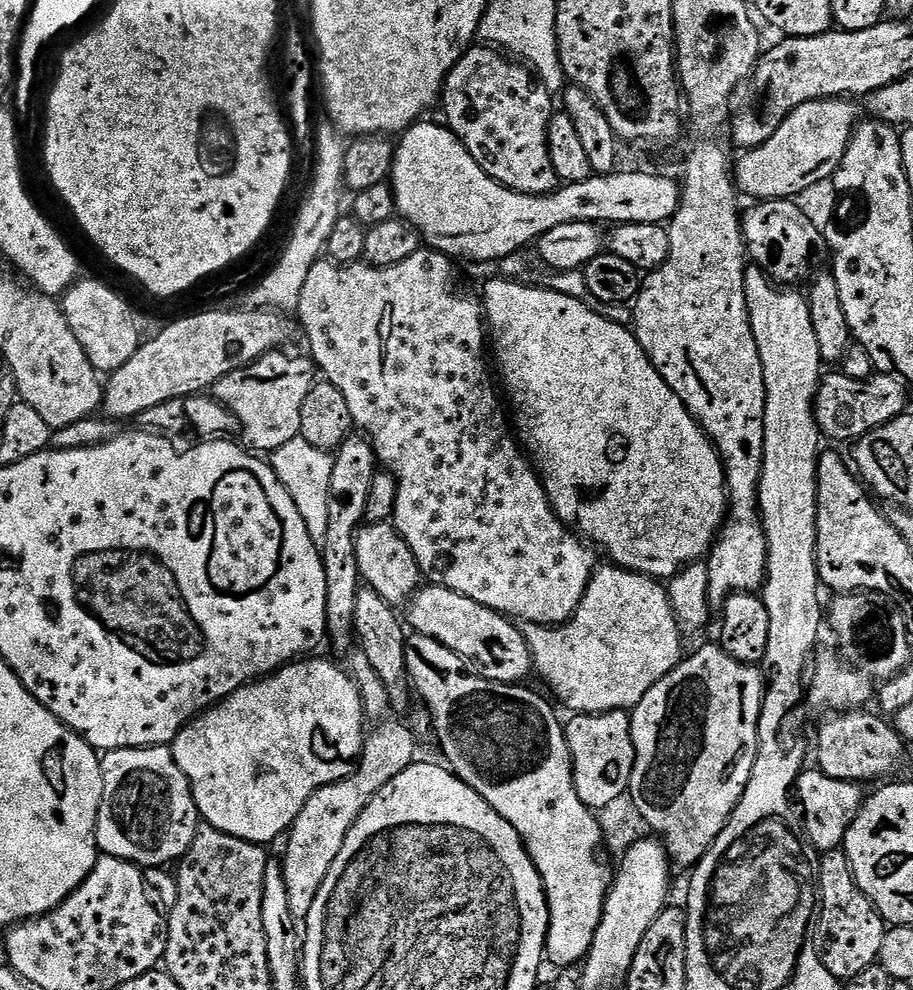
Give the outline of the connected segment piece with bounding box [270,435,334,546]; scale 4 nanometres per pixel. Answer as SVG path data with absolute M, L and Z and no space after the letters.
M300 435L290 438L278 450L270 454L270 463L274 474L278 474L278 482L286 486L286 494L294 498L294 506L298 506L298 514L302 514L302 522L306 522L306 530L310 530L310 538L314 538L317 546L326 542L326 530L330 519L330 478L334 475L334 455L326 450L318 450L306 438Z

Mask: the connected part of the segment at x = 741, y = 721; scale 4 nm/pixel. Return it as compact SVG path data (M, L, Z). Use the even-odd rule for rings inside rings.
M712 642L698 649L693 656L685 655L676 668L650 686L646 698L631 709L636 761L627 793L638 806L647 827L657 832L653 833L677 869L688 870L699 864L718 834L722 834L746 790L746 782L750 782L758 758L760 707L766 687L765 677L760 677L760 672L759 667L730 658L719 643Z

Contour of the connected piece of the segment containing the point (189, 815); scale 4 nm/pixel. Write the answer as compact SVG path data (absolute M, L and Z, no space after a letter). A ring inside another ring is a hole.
M119 748L103 753L102 802L96 823L96 847L103 855L129 860L141 869L175 865L184 859L196 837L202 817L186 774L174 762L172 749Z

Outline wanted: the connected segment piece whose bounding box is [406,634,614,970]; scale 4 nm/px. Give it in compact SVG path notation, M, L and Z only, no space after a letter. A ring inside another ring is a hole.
M412 634L407 637L408 642L408 649L406 650L406 670L408 671L408 679L410 681L411 687L414 689L415 695L416 692L418 695L421 696L423 703L426 705L428 709L428 714L432 718L432 731L434 733L434 740L437 740L440 743L440 748L444 751L444 756L448 761L446 761L447 767L460 779L462 782L466 782L466 786L470 786L470 790L474 790L479 794L483 800L486 802L490 802L490 806L494 806L494 810L498 810L498 814L502 814L502 818L506 818L506 822L510 824L510 826L514 826L514 830L518 830L518 834L520 835L520 841L524 844L525 851L528 852L528 857L534 862L534 866L538 870L538 874L540 875L540 881L544 884L544 893L546 894L546 898L548 899L548 942L546 945L546 960L547 963L550 965L551 963L555 967L556 970L561 970L563 968L571 968L573 966L579 965L581 961L583 961L584 957L587 956L588 951L590 950L590 946L594 942L594 930L598 930L598 922L602 922L602 914L604 913L604 903L606 902L606 898L608 897L608 890L612 887L612 881L614 879L614 872L613 869L610 867L607 868L604 865L604 856L605 853L602 849L605 847L604 843L604 836L603 831L600 829L600 822L597 816L597 813L593 811L593 809L587 808L582 802L582 798L578 798L578 790L574 786L574 774L572 773L572 759L570 758L570 746L568 745L568 739L566 738L566 734L564 733L565 725L562 723L560 724L560 720L556 717L556 712L554 709L551 708L550 705L547 704L546 701L543 700L542 697L539 696L536 692L531 692L530 689L524 688L528 686L521 686L520 684L503 684L502 682L494 682L493 680L487 680L485 676L480 675L479 672L475 670L469 670L466 667L466 661L462 659L458 654L454 654L454 650L450 650L446 646L442 646L442 642L438 642L432 636L421 636L419 634Z

